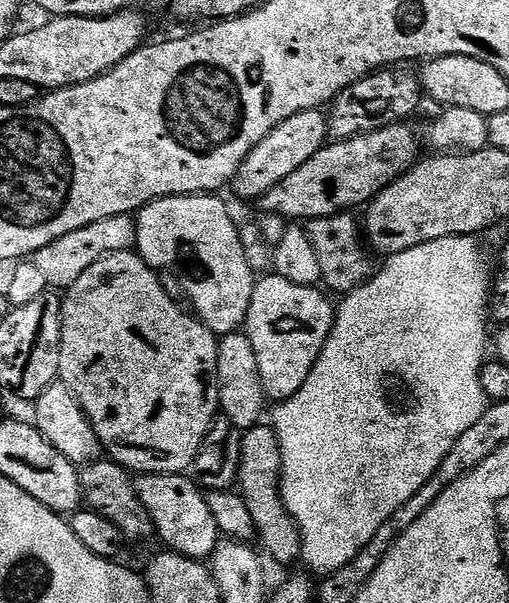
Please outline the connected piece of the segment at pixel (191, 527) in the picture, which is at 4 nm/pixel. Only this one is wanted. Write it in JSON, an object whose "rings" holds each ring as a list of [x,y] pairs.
{"rings":[[[145,473],[134,481],[138,499],[146,507],[152,528],[165,541],[169,550],[184,557],[211,558],[222,534],[207,506],[205,490],[184,473]]]}

